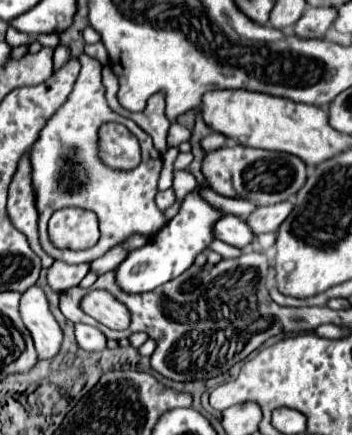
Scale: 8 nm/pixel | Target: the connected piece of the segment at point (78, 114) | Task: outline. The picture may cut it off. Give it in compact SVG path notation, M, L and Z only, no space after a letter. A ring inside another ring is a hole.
M87 54L79 56L81 72L69 94L67 102L51 116L45 128L39 132L37 142L33 144L31 158L31 178L35 186L35 208L39 214L39 242L41 248L55 260L67 264L83 264L93 262L109 248L121 244L133 234L153 236L167 222L163 212L155 206L157 180L161 172L161 154L155 150L151 136L143 132L135 122L115 114L105 102L105 86L101 84L101 64ZM105 122L121 122L125 124L139 140L141 146L141 164L133 170L115 170L103 164L99 158L99 128ZM61 208L85 208L99 216L99 242L87 252L59 250L49 242L47 222L55 210Z

